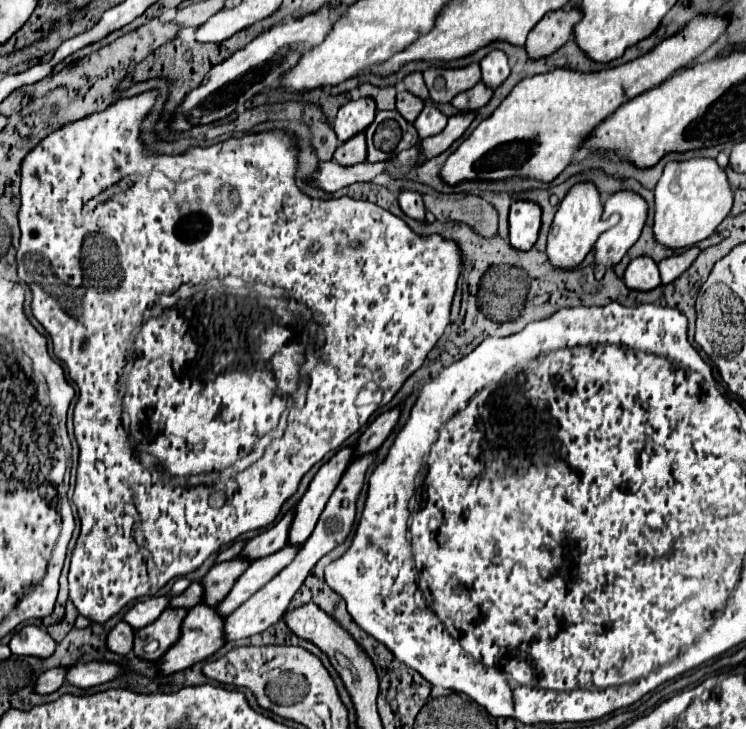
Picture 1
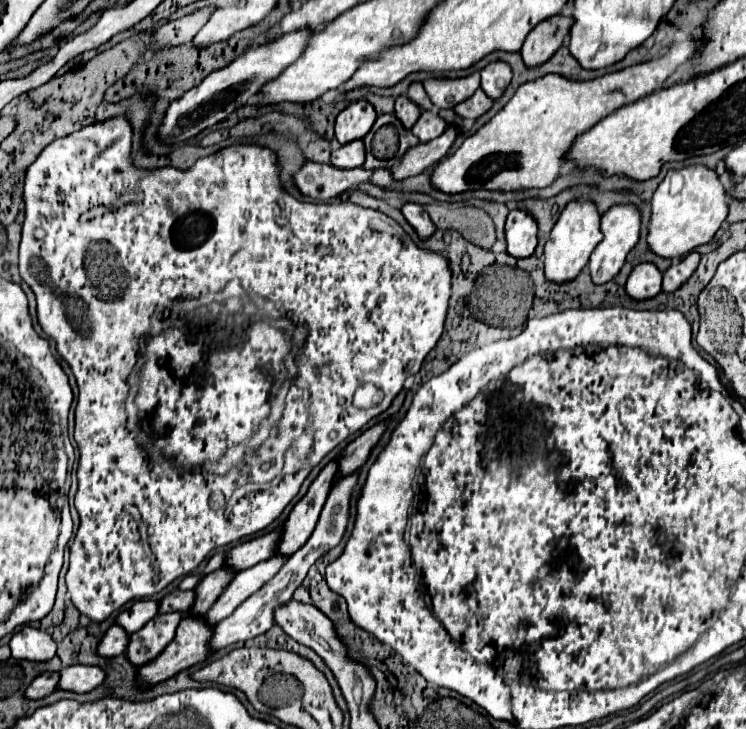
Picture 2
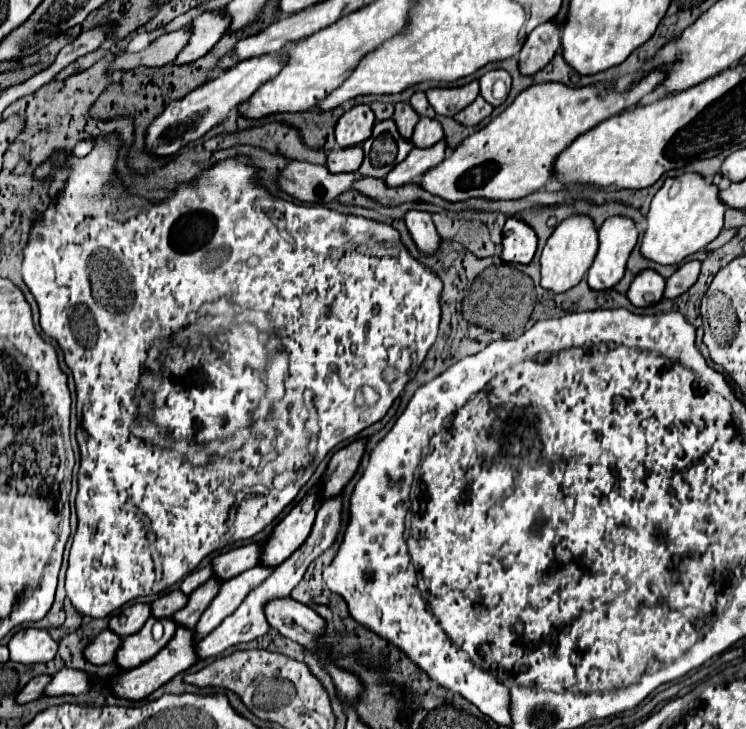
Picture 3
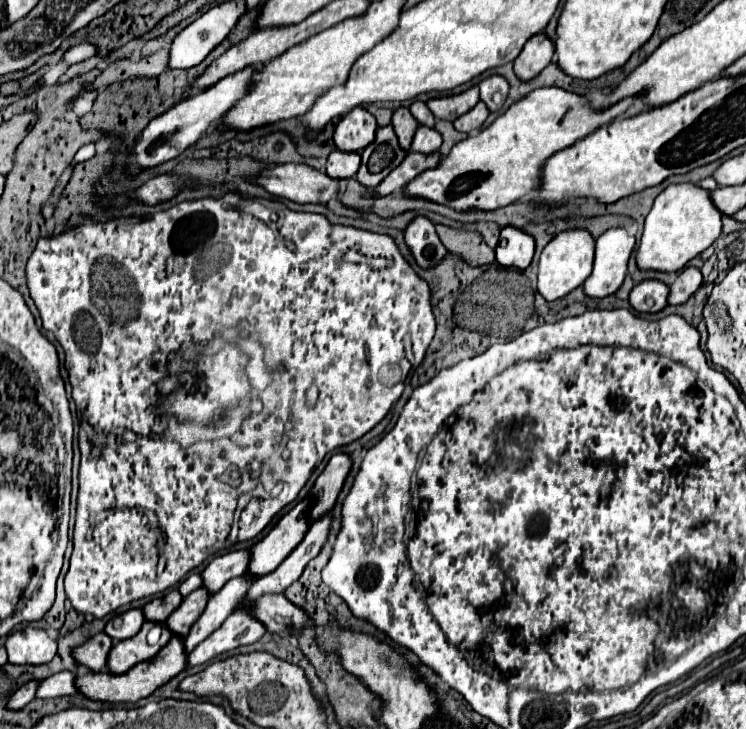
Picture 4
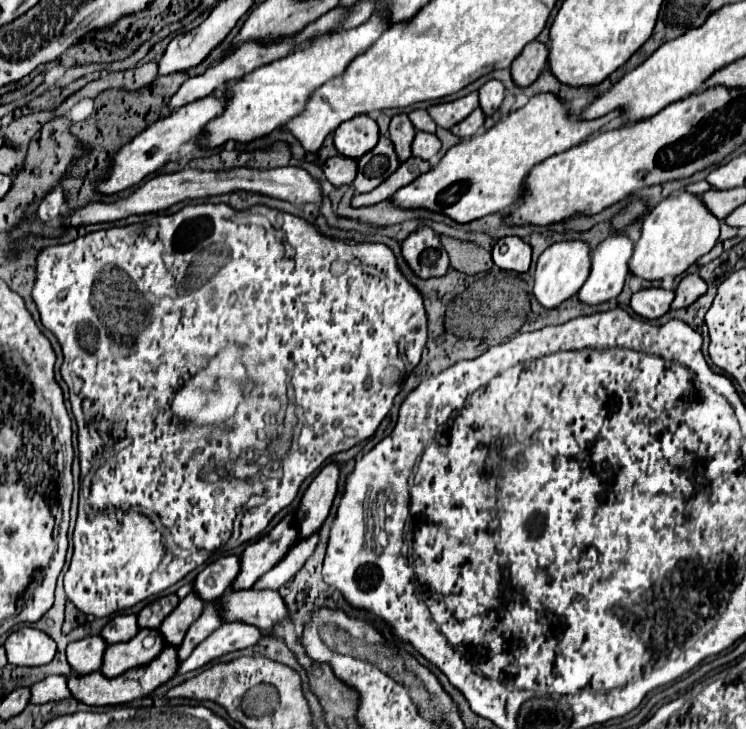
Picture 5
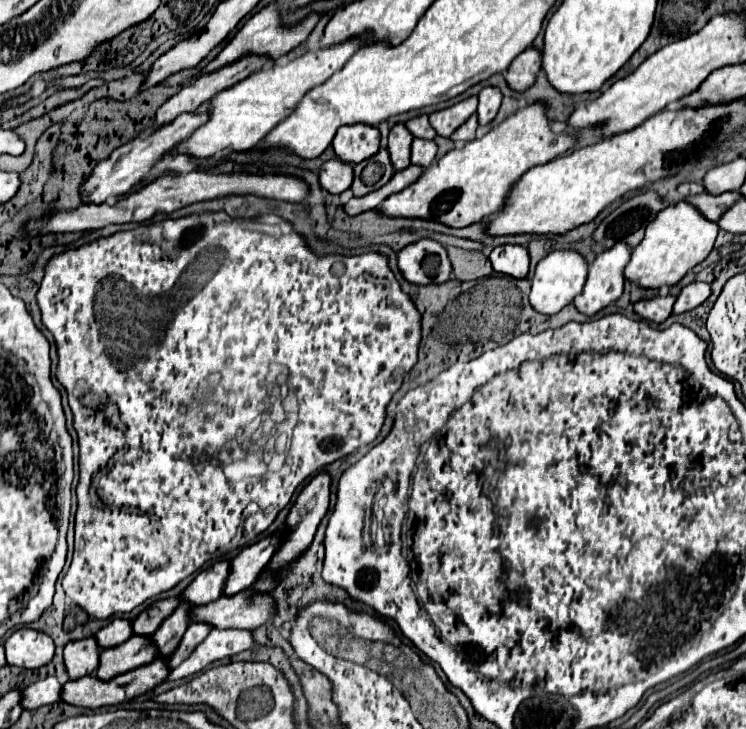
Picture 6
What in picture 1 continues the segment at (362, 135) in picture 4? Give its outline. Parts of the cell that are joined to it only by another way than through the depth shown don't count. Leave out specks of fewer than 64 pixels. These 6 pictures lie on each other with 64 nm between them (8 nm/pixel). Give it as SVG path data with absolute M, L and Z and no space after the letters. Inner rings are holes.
M358 98L346 102L336 116L334 132L338 134L340 142L346 142L356 132L362 132L368 128L368 124L374 120L376 114L376 102L374 98Z

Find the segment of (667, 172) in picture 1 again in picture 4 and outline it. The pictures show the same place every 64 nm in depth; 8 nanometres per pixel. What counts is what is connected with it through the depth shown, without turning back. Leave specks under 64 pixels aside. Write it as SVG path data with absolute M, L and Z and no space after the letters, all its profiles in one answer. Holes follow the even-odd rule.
M694 182L666 186L654 200L644 222L644 232L638 244L636 262L642 270L678 272L688 260L706 250L722 232L722 212L714 206L710 190Z

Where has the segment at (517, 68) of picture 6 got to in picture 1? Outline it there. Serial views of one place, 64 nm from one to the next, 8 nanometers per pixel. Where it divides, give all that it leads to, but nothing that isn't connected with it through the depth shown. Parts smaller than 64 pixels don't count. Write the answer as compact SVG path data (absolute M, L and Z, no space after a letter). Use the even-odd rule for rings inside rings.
M574 6L572 10L552 10L536 28L528 34L526 40L526 50L530 58L542 58L552 52L556 52L560 46L564 46L570 36L574 26L580 22L582 12L580 6Z

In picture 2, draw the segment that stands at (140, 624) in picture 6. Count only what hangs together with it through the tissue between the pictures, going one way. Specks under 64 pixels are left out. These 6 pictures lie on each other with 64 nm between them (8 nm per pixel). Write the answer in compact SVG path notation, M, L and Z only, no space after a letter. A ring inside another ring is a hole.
M174 590L172 594L168 594L166 598L160 600L160 612L170 612L170 610L180 610L180 612L188 612L188 608L194 606L196 600L196 592L194 590Z

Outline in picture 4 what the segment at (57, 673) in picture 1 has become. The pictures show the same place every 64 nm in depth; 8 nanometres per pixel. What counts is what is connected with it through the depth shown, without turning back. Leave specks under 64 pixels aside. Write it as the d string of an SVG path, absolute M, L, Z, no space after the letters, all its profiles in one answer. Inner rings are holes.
M30 680L28 684L20 686L8 700L8 708L12 710L20 710L24 708L28 702L32 702L36 698L36 688L40 686L40 680Z

